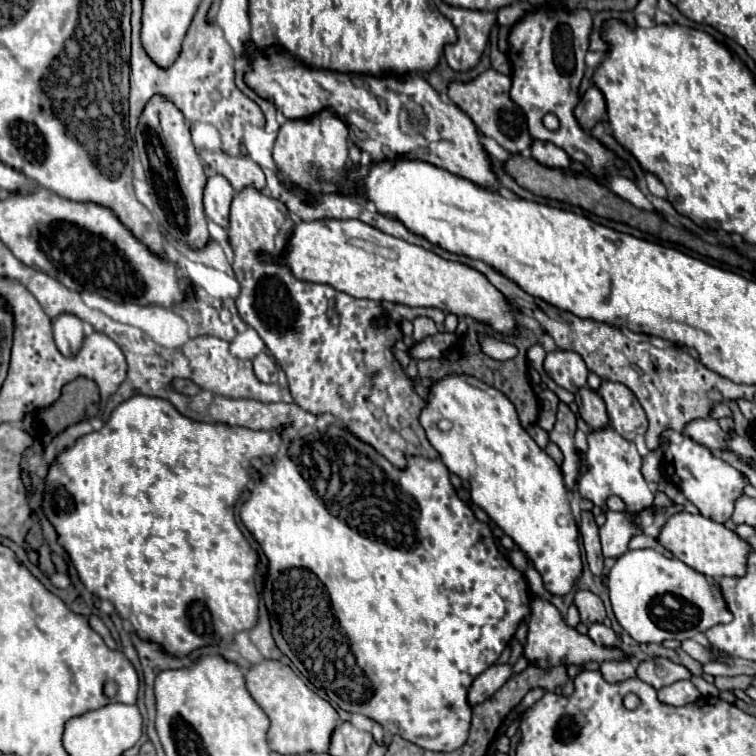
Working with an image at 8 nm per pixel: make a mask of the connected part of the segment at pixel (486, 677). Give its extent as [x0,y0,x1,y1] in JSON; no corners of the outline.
[468,665,512,707]

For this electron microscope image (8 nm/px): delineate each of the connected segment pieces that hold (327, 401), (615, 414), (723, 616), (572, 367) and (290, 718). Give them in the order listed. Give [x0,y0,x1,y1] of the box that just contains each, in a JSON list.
[[228,187,438,469],[598,381,648,441],[608,547,732,643],[544,349,588,393],[244,659,338,755]]

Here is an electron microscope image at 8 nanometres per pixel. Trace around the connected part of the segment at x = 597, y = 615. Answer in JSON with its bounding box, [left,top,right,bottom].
[574,591,606,625]

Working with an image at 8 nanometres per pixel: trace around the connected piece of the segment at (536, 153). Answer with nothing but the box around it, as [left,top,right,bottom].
[530,139,570,169]

